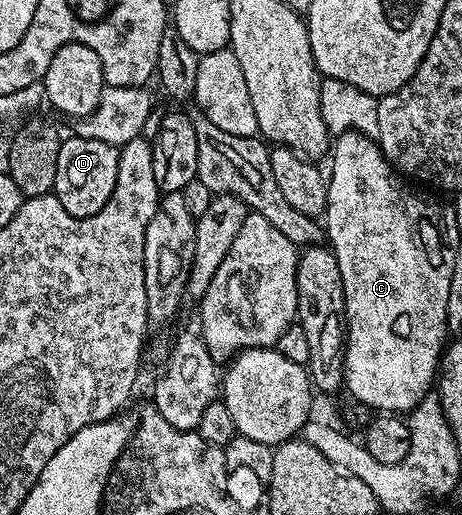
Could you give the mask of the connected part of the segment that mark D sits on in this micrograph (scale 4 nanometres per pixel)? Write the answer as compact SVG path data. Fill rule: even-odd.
M78 137L64 138L57 153L57 177L53 193L61 201L65 213L78 219L96 215L105 205L105 201L109 201L113 185L117 185L118 164L119 148L105 141Z

